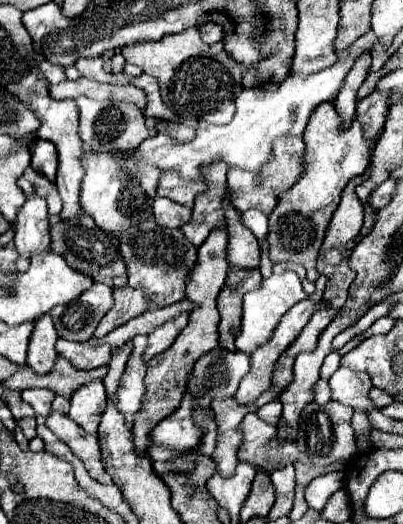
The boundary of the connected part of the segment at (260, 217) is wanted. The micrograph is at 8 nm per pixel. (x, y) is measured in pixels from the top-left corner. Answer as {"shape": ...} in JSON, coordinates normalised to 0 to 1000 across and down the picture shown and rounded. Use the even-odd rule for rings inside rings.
{"shape":[[[635,399],[613,401],[600,408],[600,424],[640,458],[653,458],[665,447],[665,412]]]}

